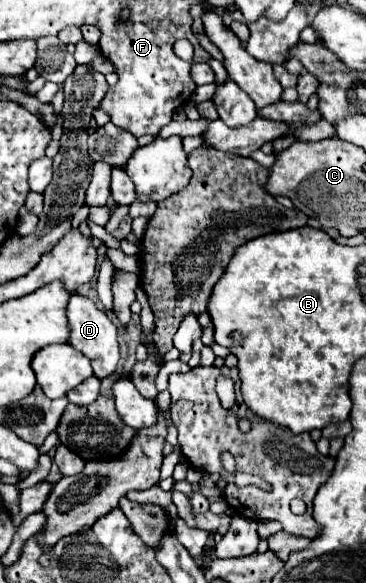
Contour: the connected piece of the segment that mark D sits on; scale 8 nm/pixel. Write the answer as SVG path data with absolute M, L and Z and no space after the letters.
M73 294L67 304L67 320L69 320L69 344L91 360L95 376L105 378L113 374L119 362L119 348L117 348L117 328L107 318L107 314L99 310L89 296Z

